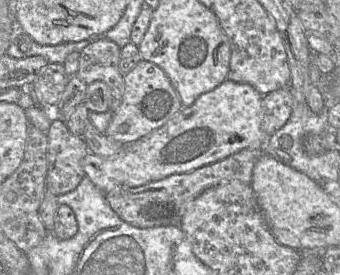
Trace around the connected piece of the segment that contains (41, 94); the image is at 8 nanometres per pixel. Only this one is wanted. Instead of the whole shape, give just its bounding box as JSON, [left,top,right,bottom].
[33,63,69,106]

